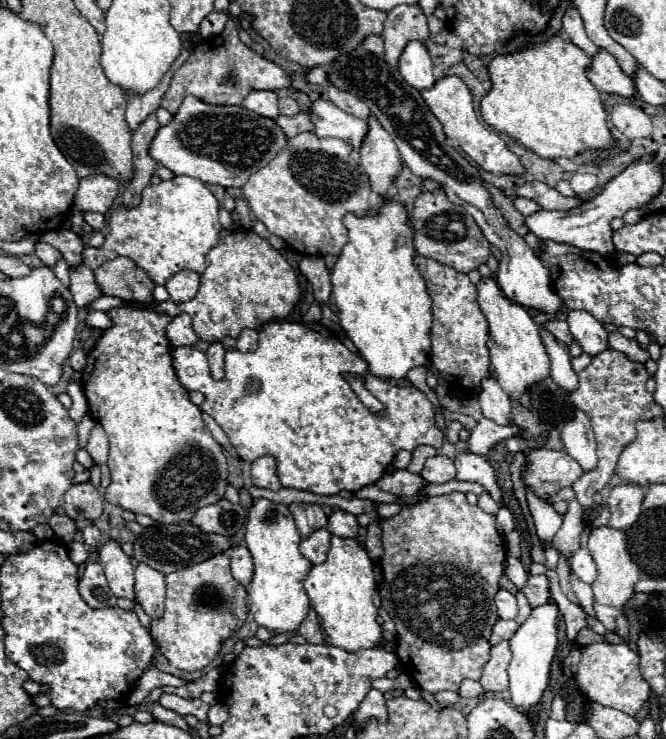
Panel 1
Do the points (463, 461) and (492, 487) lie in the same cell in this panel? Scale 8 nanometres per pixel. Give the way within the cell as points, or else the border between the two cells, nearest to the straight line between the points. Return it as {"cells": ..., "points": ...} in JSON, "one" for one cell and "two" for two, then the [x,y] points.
{"cells":"one","points":[[475,473]]}

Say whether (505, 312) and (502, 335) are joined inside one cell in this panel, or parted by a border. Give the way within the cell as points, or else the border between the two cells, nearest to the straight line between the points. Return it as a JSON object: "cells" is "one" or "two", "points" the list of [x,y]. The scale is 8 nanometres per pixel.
{"cells":"one","points":[[503,324]]}

